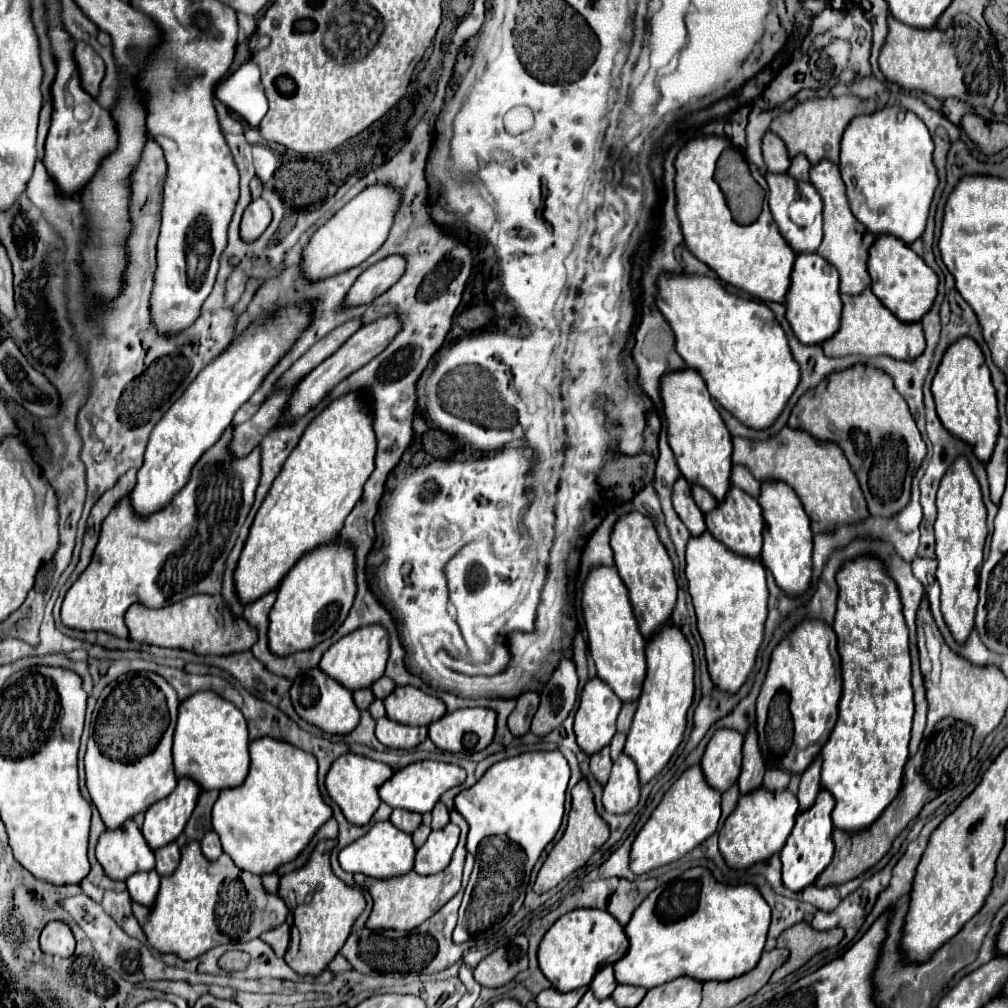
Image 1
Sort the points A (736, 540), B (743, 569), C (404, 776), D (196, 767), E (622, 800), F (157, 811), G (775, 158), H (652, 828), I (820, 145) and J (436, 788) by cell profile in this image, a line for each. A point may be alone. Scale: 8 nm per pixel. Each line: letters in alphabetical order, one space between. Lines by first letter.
A
B
C J
D
E
F
G
H
I

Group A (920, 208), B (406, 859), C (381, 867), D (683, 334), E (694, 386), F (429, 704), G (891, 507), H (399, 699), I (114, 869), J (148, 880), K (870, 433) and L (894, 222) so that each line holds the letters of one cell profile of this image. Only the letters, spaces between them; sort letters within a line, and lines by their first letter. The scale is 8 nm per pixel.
A L
B C
D
E
F H
G K
I
J

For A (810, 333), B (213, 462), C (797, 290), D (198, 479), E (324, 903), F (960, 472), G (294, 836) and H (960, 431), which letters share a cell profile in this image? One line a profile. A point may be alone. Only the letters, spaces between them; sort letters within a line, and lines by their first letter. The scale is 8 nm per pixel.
A C
B D
E
F
G
H

